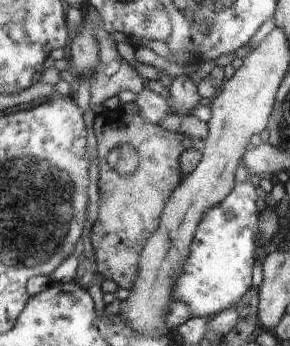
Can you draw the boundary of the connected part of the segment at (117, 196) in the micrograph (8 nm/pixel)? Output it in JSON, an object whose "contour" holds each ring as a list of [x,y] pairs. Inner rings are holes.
{"contour":[[[104,109],[94,118],[94,131],[98,147],[100,195],[99,216],[92,225],[90,236],[94,261],[100,277],[112,279],[119,288],[133,289],[140,269],[140,255],[149,238],[160,227],[164,207],[179,187],[179,155],[191,147],[191,138],[170,132],[145,121],[139,114],[127,114],[122,109]],[[127,142],[139,153],[139,166],[133,174],[120,175],[110,169],[107,154]]]}

